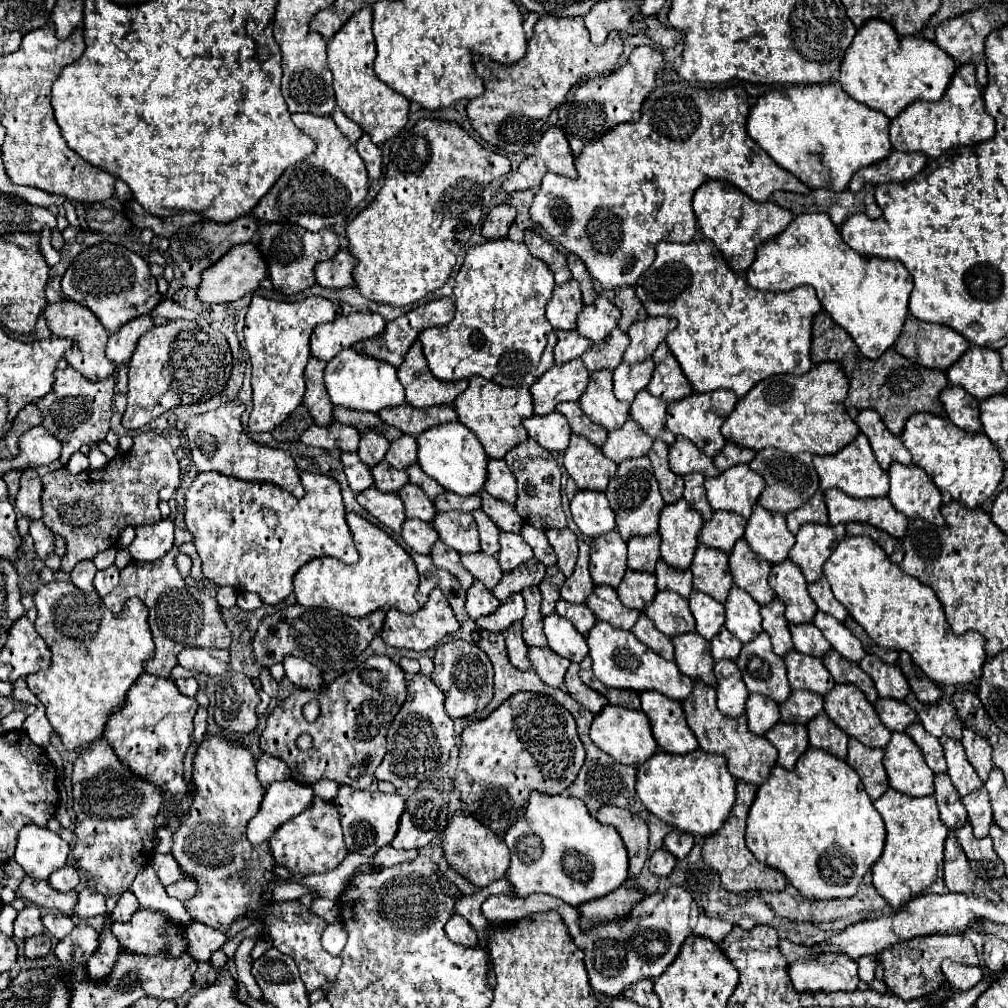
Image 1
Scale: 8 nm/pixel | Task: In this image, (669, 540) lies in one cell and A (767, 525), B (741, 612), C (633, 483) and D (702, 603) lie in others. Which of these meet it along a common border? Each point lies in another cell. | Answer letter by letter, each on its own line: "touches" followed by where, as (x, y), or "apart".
A: apart
B: apart
C: touches (659, 518)
D: apart

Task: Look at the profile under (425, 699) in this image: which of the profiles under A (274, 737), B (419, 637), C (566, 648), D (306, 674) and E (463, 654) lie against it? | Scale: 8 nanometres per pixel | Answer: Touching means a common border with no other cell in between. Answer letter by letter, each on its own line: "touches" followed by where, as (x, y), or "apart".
A: touches (390, 726)
B: apart
C: apart
D: apart
E: touches (444, 696)

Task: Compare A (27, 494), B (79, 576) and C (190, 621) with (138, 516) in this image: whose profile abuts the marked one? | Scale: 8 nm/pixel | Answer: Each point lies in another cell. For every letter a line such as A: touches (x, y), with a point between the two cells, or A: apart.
A: touches (40, 495)
B: touches (79, 562)
C: apart

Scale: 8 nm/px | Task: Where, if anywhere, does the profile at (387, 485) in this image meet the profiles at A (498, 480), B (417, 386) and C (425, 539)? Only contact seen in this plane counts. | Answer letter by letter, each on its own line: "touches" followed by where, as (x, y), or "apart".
A: apart
B: apart
C: apart

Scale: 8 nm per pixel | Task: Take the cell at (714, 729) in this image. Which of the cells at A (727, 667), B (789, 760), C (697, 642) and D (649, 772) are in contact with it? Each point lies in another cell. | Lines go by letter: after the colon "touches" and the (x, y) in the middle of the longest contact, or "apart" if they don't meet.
A: touches (720, 710)
B: touches (774, 746)
C: touches (705, 683)
D: touches (724, 760)

